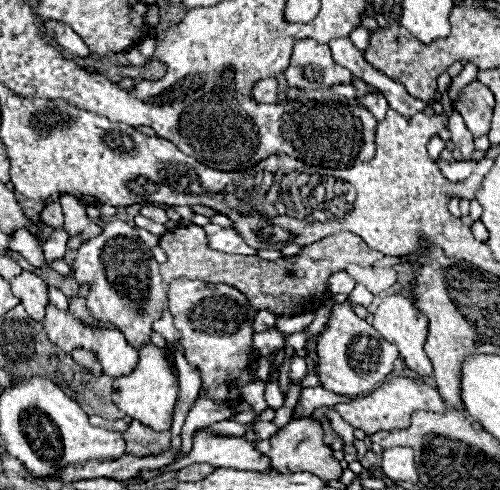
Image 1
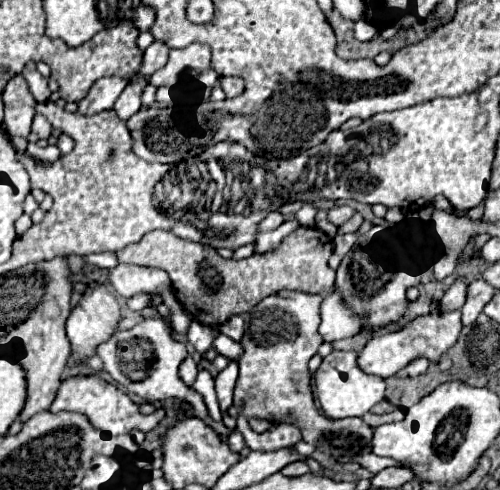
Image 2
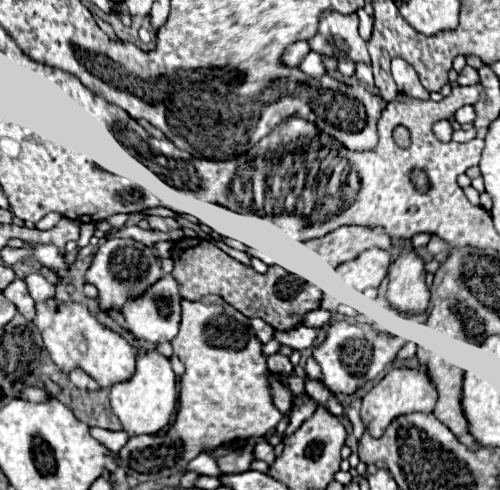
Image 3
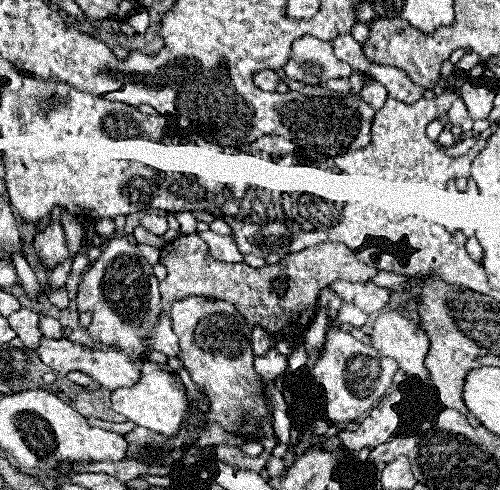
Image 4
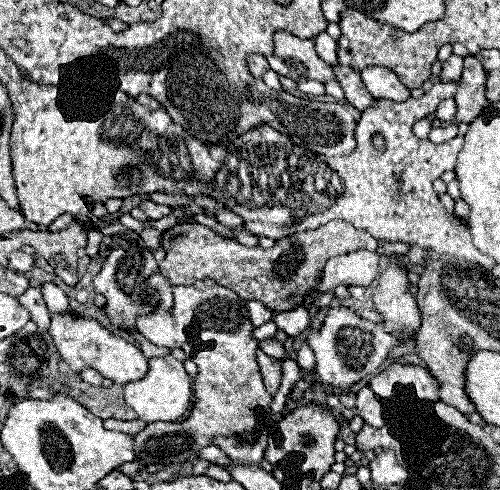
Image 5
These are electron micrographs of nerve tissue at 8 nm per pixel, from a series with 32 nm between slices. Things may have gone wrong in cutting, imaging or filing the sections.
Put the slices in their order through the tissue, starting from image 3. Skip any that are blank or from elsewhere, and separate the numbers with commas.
3, 5, 2, 4, 1

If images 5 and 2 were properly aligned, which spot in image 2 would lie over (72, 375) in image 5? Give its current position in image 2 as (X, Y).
(437, 366)

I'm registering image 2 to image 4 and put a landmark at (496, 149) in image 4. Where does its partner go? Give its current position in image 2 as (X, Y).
(2, 163)

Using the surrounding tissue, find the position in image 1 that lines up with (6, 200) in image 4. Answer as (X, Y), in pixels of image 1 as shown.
(9, 187)

